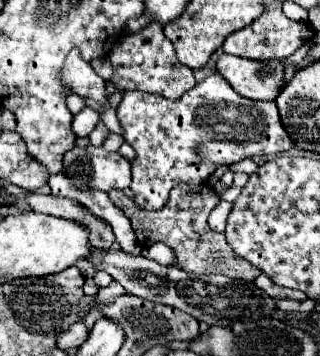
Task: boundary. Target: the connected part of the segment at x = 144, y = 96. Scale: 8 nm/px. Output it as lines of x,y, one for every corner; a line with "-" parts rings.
218,71
178,99
166,99
158,93
126,91
116,113
124,129
124,141
136,151
136,157
130,161
134,203
146,211
162,209
170,189
178,183
198,185
208,181
220,165
232,165
246,157
272,155
294,147
280,123
276,103
252,101
238,95

